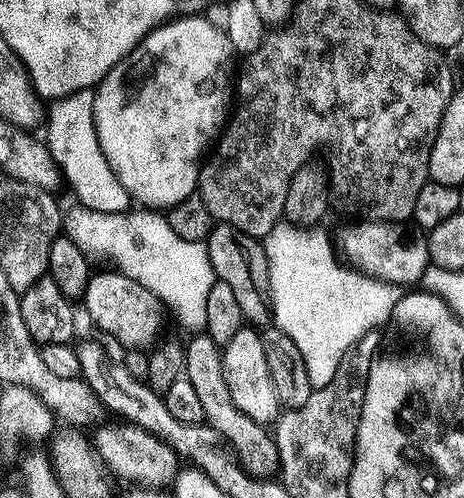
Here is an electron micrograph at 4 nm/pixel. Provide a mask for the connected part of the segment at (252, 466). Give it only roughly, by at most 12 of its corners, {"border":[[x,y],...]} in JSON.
{"border":[[208,333],[184,344],[184,378],[241,467],[278,474],[277,440],[231,401],[222,348]]}

